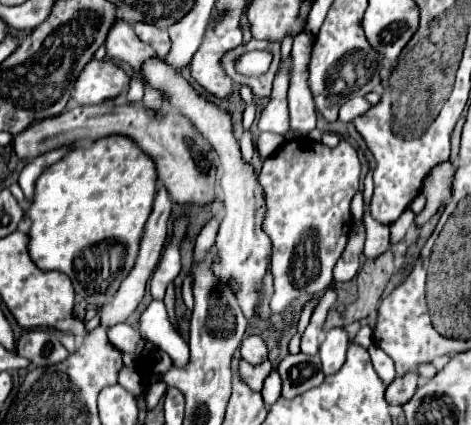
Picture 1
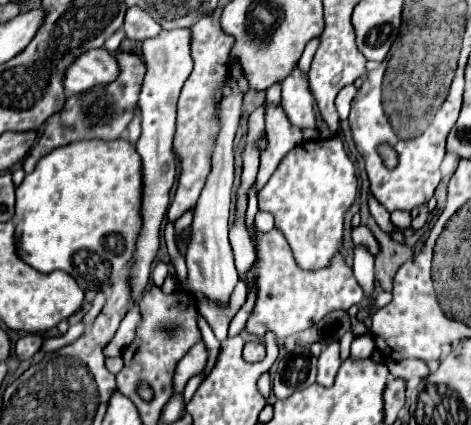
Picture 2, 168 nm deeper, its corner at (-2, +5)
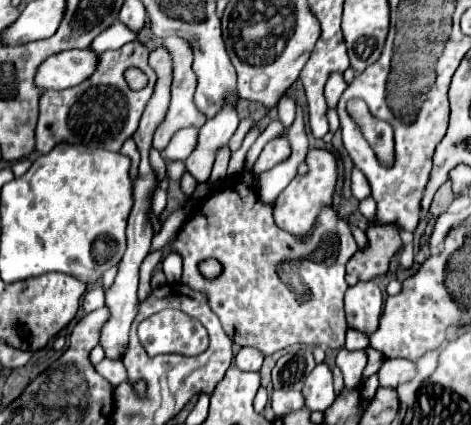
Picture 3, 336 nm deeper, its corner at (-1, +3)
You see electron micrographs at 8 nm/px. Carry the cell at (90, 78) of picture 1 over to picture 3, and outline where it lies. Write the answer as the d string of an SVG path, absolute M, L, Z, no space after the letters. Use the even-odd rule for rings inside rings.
M67 50L47 58L35 74L39 90L65 90L87 80L97 66L93 50Z

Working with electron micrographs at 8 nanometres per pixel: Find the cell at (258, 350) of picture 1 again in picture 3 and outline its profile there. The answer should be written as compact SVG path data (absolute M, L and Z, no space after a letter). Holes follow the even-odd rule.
M241 348L235 356L235 366L239 370L247 370L247 372L257 372L263 364L263 354L255 348Z

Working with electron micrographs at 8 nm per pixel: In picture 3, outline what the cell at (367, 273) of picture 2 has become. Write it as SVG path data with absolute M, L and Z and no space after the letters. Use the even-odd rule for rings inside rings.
M359 282L351 286L345 294L347 326L367 336L377 330L381 308L383 308L383 298L375 282Z

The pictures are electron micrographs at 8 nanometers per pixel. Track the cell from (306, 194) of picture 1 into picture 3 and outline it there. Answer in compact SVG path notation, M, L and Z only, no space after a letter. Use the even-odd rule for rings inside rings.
M309 150L307 154L309 172L305 176L297 176L289 182L289 186L275 200L275 222L279 228L291 234L307 234L323 206L331 204L331 196L337 182L337 160L329 150Z

